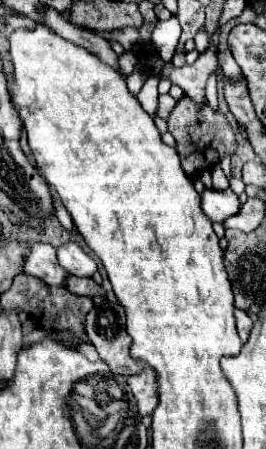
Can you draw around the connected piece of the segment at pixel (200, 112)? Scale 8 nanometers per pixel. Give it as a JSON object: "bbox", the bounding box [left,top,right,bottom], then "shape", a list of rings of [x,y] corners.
{"bbox":[168,96,236,178],"shape":[[[188,96],[178,100],[174,112],[168,118],[168,130],[178,142],[178,156],[182,160],[182,168],[190,178],[198,178],[202,170],[212,168],[212,164],[220,162],[224,154],[234,156],[236,152],[236,140],[234,140],[234,130],[226,122],[224,114],[216,114],[208,104],[204,108],[196,106]]]}

